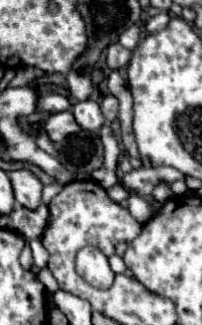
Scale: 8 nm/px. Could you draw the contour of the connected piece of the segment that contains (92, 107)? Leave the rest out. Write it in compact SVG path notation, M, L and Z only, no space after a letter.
M84 100L84 102L74 104L72 114L74 114L76 122L84 130L90 130L90 132L100 130L104 126L104 122L106 122L106 118L102 116L102 110L100 110L98 102L94 102L94 100Z

